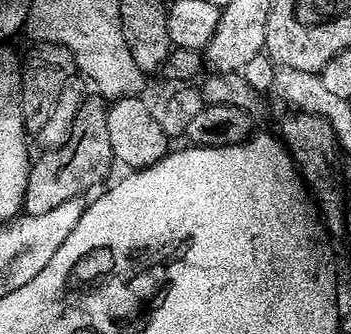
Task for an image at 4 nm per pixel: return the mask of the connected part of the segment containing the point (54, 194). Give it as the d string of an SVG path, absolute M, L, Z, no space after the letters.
M84 99L77 110L69 142L65 142L65 146L60 148L50 149L49 154L43 154L40 160L38 157L32 163L23 203L23 212L26 215L49 214L49 210L61 206L61 202L69 202L69 198L83 196L90 188L98 189L98 184L106 178L107 171L115 160L113 146L109 146L108 105L102 99L94 99Z

